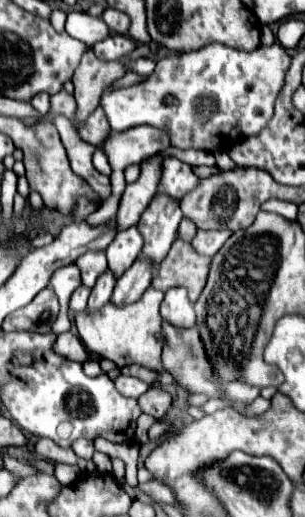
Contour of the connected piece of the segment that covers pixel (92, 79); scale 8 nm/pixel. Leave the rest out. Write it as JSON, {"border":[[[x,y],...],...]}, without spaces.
{"border":[[[89,49],[85,59],[81,59],[75,75],[73,75],[73,85],[75,85],[75,101],[77,101],[77,119],[83,121],[87,119],[89,113],[93,113],[99,105],[101,91],[105,83],[113,83],[119,77],[125,75],[125,67],[119,61],[101,61],[93,55]]]}

